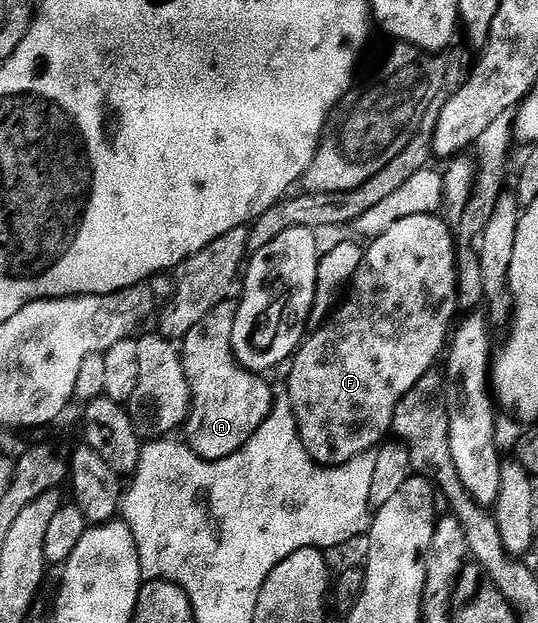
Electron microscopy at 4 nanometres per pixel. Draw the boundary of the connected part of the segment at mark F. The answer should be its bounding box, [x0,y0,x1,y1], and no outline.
[287,214,459,467]

